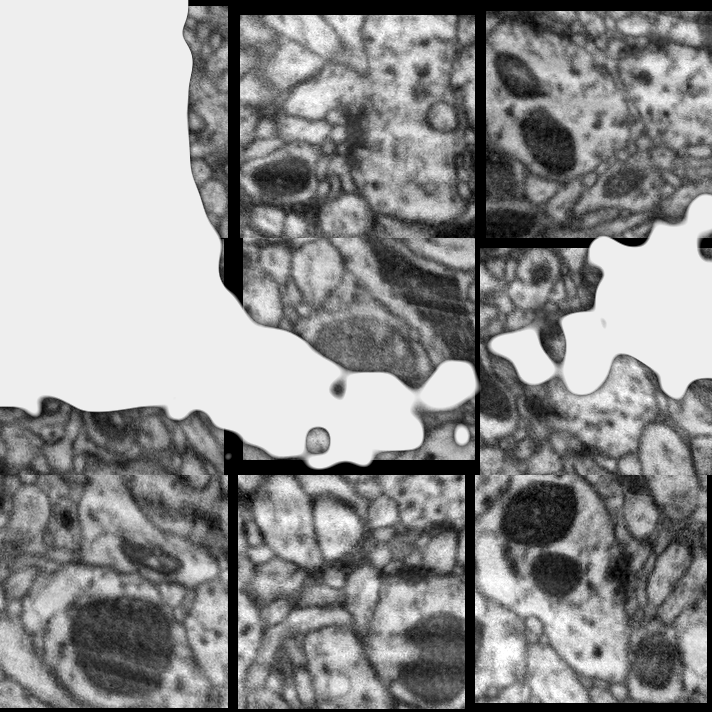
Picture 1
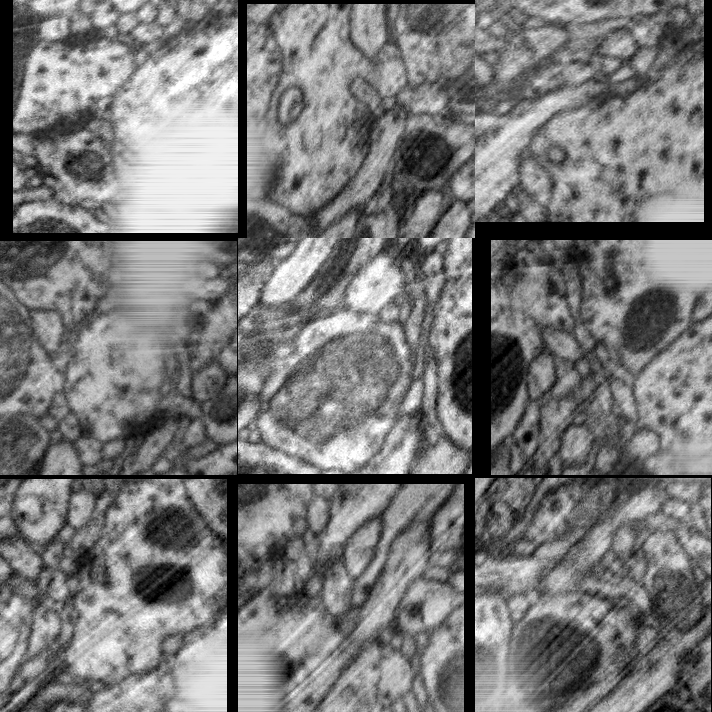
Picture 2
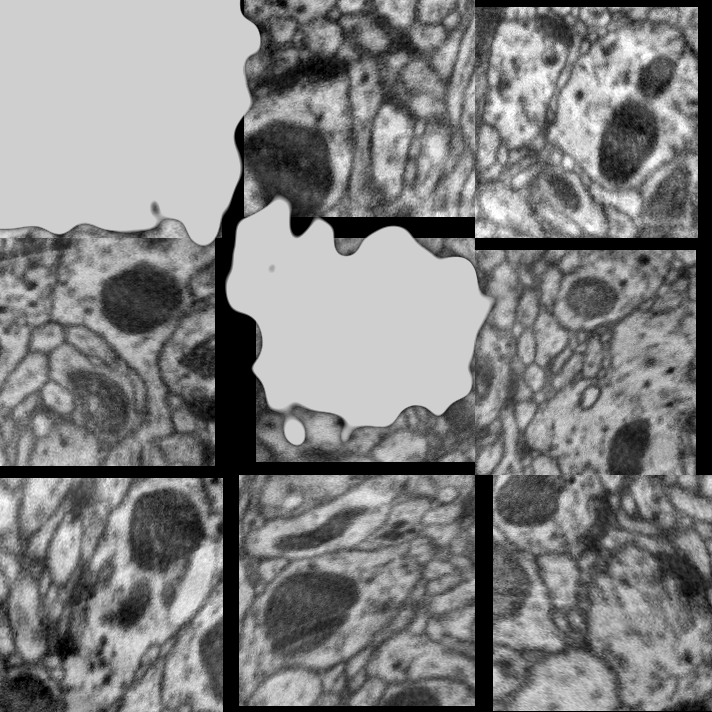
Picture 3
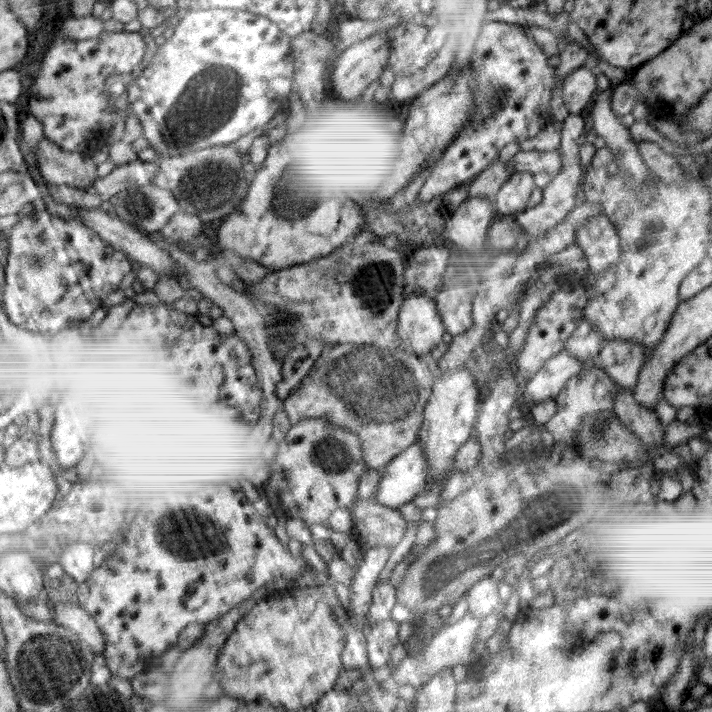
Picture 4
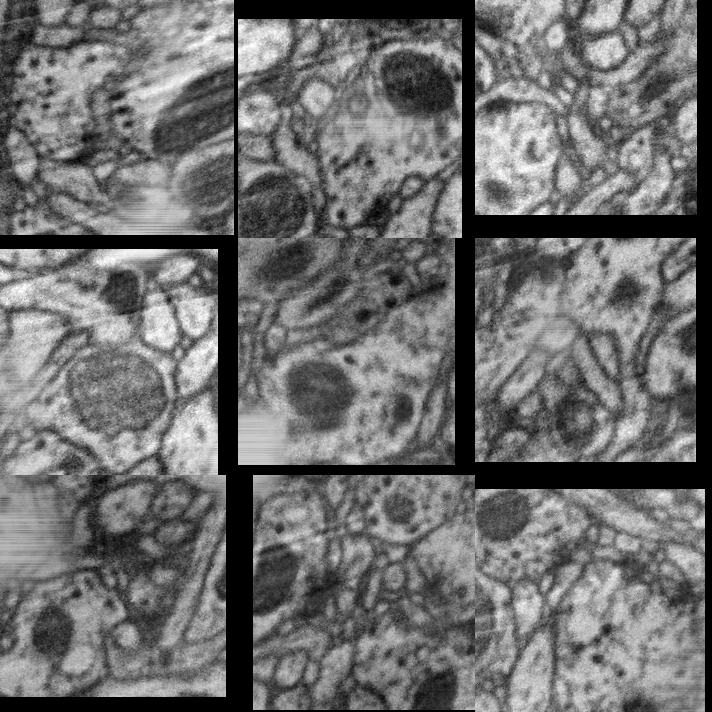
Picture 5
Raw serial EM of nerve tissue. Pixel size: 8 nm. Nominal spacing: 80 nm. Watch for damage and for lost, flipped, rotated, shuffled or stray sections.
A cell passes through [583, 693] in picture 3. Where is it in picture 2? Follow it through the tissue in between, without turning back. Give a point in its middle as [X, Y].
[39, 514]

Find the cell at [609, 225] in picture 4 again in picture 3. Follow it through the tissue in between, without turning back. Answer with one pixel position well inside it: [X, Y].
[546, 472]

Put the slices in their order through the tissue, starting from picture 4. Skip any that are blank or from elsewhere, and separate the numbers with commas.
4, 5, 3, 1, 2

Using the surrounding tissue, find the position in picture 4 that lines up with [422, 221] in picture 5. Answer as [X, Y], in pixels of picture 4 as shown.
[196, 671]

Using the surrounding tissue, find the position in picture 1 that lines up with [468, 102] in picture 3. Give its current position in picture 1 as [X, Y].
[245, 621]

